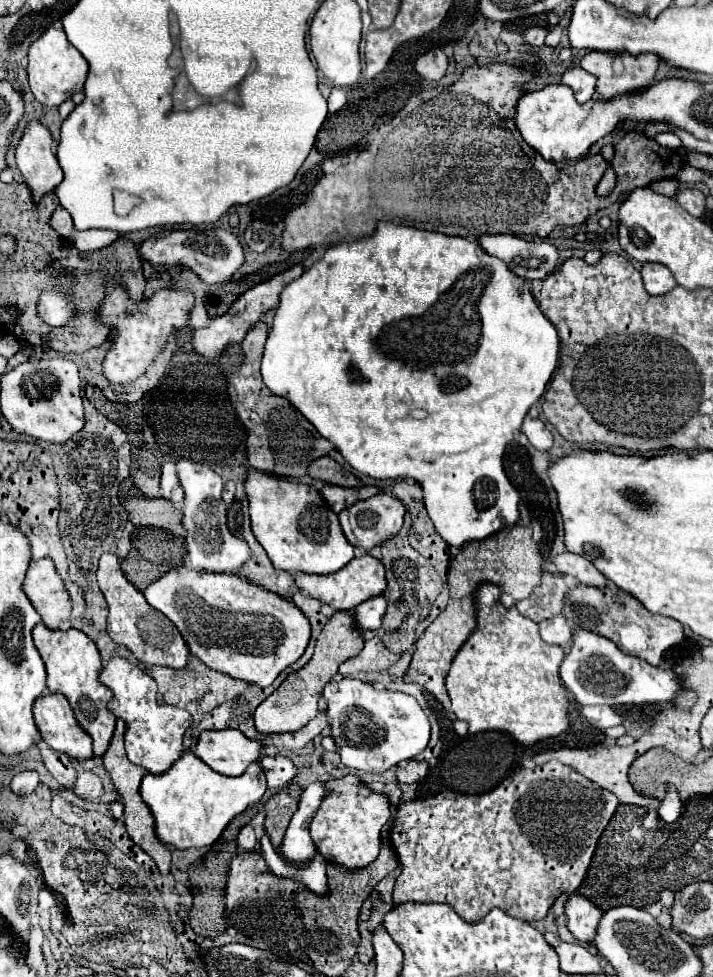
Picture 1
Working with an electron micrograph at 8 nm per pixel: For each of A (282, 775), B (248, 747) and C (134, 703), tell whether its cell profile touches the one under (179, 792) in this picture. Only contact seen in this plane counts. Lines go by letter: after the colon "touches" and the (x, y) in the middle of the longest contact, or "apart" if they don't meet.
A: touches (264, 773)
B: touches (220, 772)
C: touches (167, 769)

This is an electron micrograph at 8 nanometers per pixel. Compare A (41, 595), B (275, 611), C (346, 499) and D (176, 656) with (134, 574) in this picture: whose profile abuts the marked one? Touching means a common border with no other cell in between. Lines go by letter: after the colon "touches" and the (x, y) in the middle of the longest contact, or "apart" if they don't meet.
A: apart
B: touches (161, 576)
C: apart
D: touches (127, 578)

